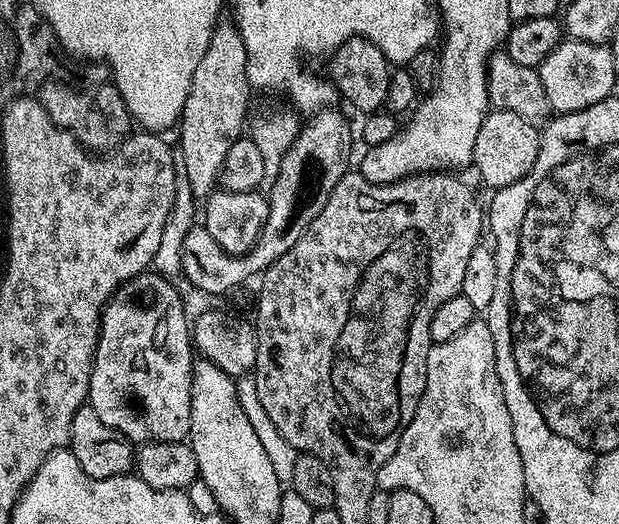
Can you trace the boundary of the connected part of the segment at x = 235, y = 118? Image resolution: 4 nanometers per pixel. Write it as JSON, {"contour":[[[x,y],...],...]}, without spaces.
{"contour":[[[221,21],[214,28],[210,36],[210,48],[206,48],[206,56],[202,56],[202,64],[194,68],[194,80],[190,84],[190,92],[186,96],[186,104],[180,113],[178,131],[180,130],[180,150],[178,146],[178,162],[182,167],[182,174],[188,177],[188,186],[197,200],[203,200],[217,189],[218,179],[226,152],[241,137],[246,130],[244,117],[248,114],[248,94],[250,87],[246,76],[246,46],[242,44],[242,36],[238,33],[231,21]]]}

